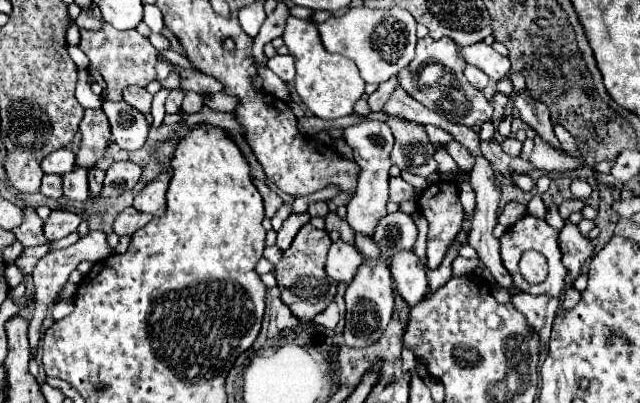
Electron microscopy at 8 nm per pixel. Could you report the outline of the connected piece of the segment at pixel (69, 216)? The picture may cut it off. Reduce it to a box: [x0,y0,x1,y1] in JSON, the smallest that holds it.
[43,209,81,241]

